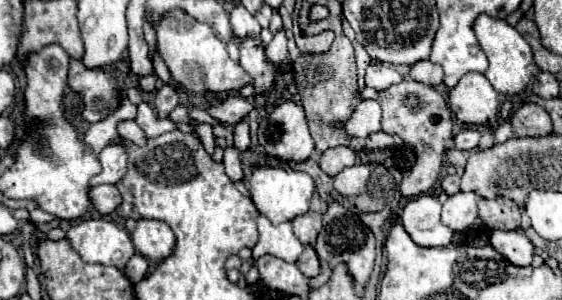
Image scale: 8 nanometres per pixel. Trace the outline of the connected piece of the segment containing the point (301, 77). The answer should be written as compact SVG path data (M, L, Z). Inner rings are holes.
M340 24L334 28L334 34L336 34L336 38L332 42L332 48L328 52L324 52L324 54L300 54L296 46L288 46L290 48L290 60L292 60L292 66L294 66L294 80L296 80L300 98L302 98L302 106L306 108L308 126L310 126L310 132L314 136L318 154L322 154L326 148L332 148L332 146L340 146L340 144L350 146L350 136L346 134L344 124L350 120L350 116L354 112L354 100L358 96L358 76L356 76L354 46L342 34L342 26Z

